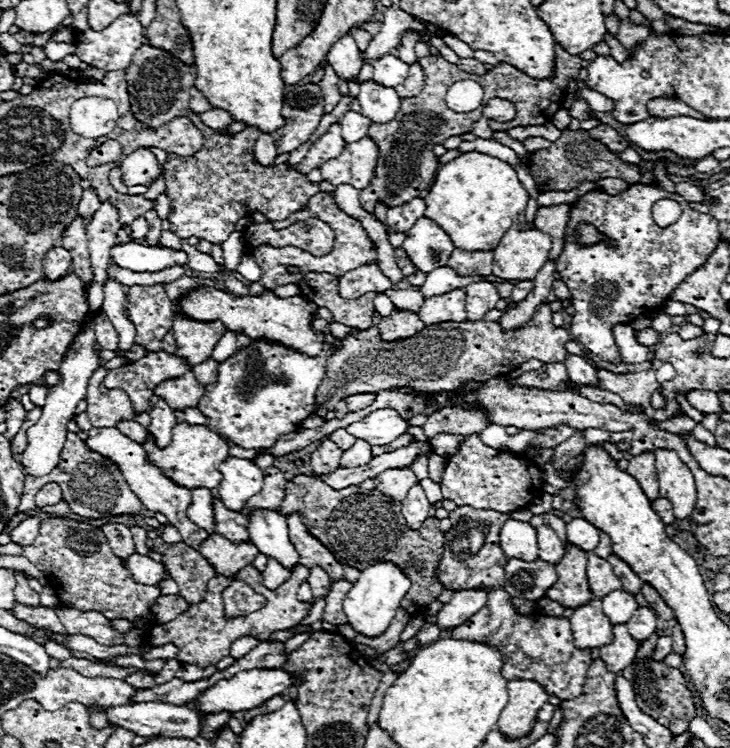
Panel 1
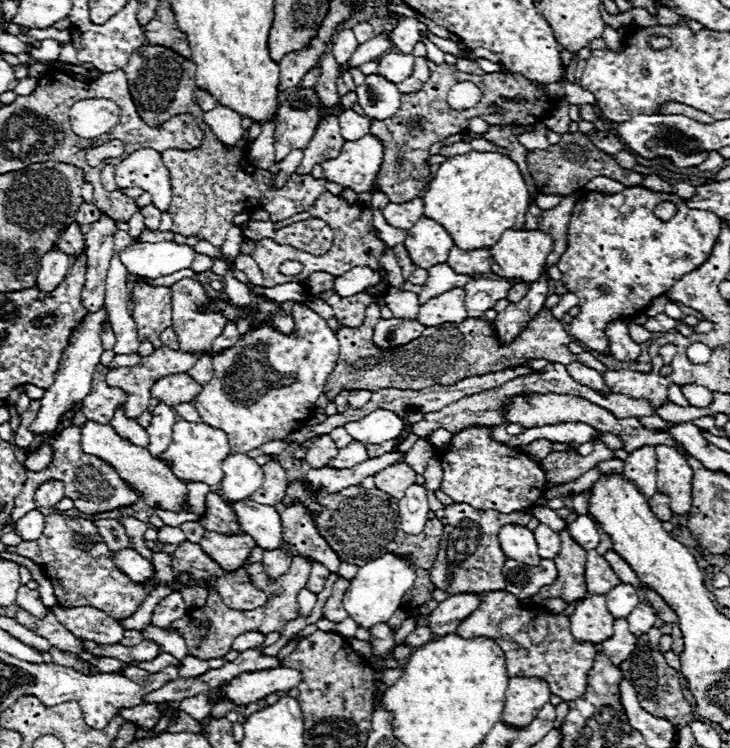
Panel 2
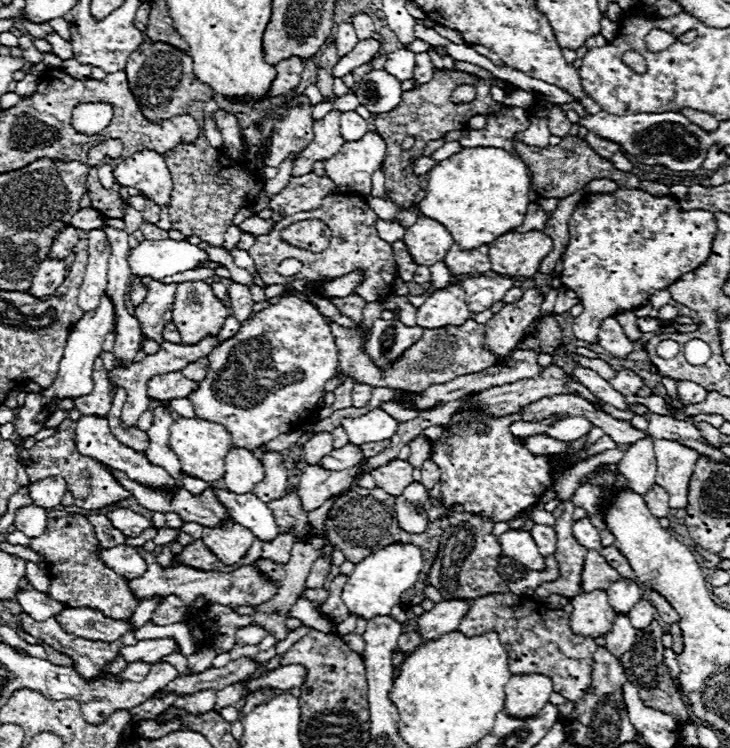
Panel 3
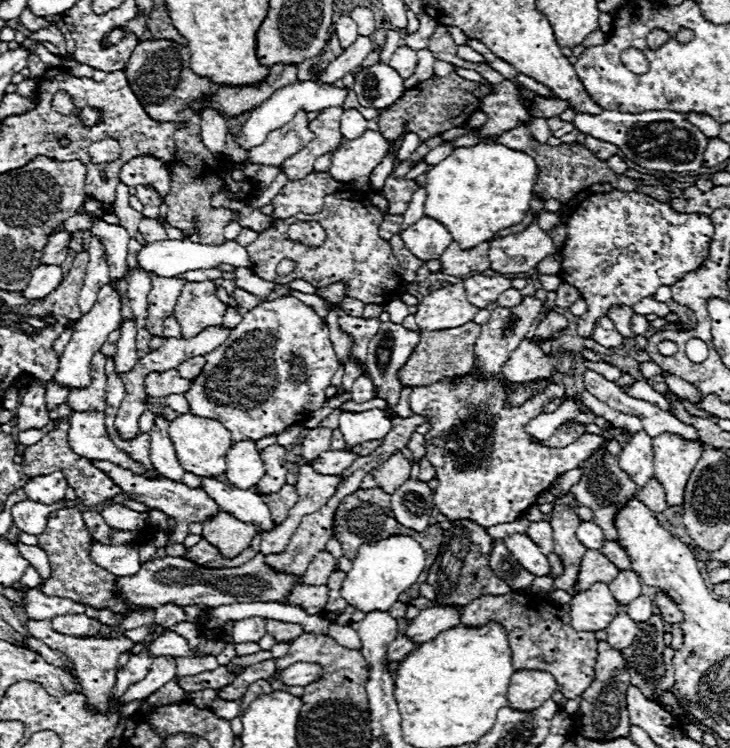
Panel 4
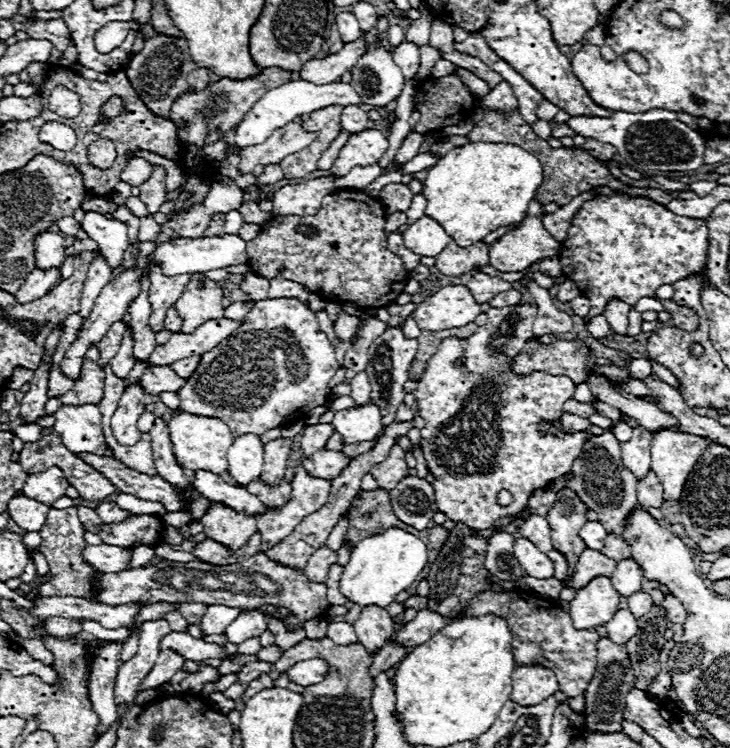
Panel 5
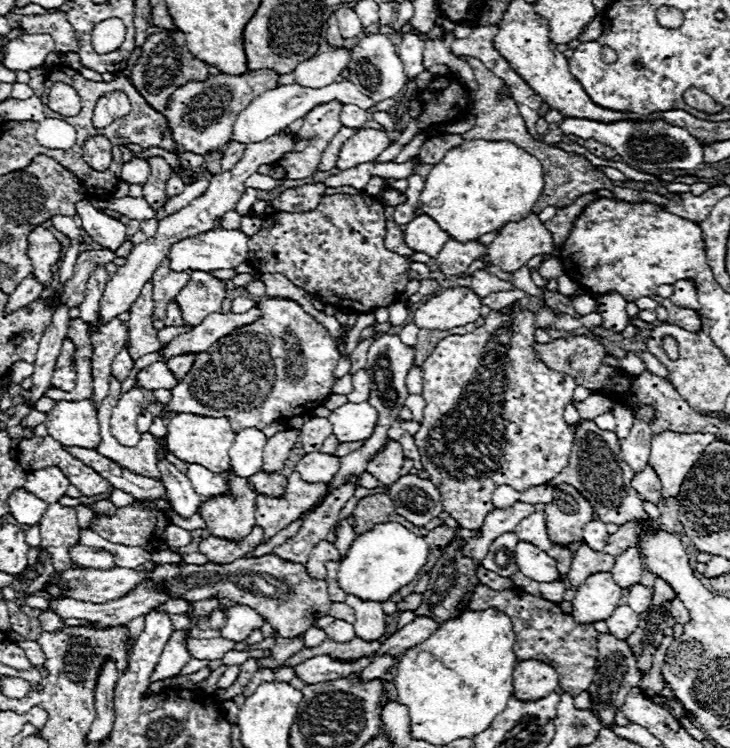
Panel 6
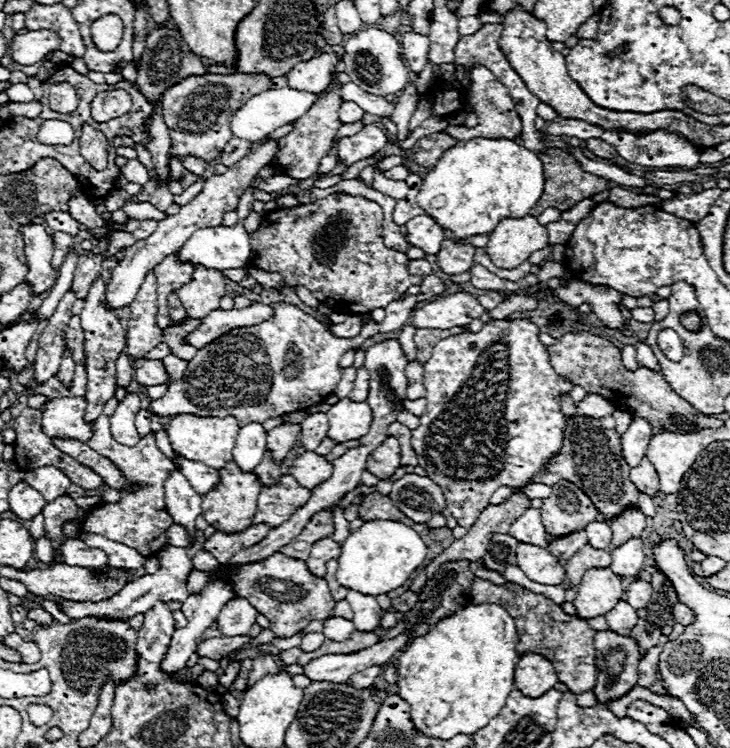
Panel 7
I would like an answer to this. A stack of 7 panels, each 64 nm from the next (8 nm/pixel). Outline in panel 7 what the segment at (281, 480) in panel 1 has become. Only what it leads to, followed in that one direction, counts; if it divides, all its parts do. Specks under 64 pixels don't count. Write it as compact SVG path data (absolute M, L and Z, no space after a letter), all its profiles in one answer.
M282 424L272 432L268 432L266 450L272 454L274 462L282 462L294 448L298 438L300 438L300 424Z

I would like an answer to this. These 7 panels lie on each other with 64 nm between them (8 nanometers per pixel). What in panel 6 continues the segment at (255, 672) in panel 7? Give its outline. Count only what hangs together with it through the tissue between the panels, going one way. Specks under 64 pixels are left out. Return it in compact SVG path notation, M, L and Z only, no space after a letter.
M260 668L260 670L254 674L254 678L248 682L248 686L246 686L246 690L244 690L244 696L246 696L246 698L252 696L252 692L254 692L262 682L274 682L274 672L272 672L270 668Z

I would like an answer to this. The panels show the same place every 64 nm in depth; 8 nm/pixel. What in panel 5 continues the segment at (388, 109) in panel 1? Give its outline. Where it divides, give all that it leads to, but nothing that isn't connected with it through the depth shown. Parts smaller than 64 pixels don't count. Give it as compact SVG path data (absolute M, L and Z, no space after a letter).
M374 44L368 46L368 52L350 72L352 88L368 106L390 104L400 96L406 82L400 68L392 62L388 48L374 48Z

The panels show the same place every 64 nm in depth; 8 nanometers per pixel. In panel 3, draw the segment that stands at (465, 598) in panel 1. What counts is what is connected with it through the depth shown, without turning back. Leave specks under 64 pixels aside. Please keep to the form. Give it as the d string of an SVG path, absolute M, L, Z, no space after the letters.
M442 600L430 612L420 616L416 630L420 630L426 640L436 640L448 632L458 630L458 624L468 608L470 600Z

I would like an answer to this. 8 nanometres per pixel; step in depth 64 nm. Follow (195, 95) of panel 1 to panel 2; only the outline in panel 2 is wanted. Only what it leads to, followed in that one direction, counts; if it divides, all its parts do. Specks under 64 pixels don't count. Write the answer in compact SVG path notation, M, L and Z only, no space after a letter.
M196 90L196 104L200 106L202 112L208 112L208 110L212 110L212 108L218 106L218 104L214 102L214 98L212 98L208 92L204 92L204 90Z

